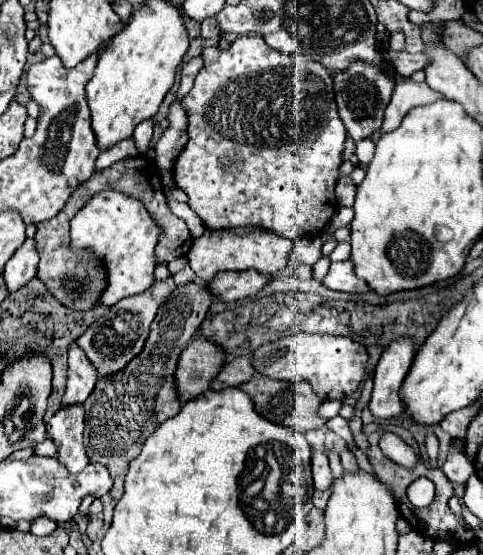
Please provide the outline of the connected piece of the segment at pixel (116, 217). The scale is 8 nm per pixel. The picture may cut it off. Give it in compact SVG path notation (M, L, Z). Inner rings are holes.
M100 191L96 193L70 221L70 247L74 251L90 251L96 259L102 261L102 265L106 267L106 289L98 299L98 305L102 307L112 307L114 303L118 303L124 297L130 295L138 295L144 293L146 289L152 287L154 279L154 267L156 267L156 257L154 257L154 249L158 245L158 231L156 231L156 223L152 221L150 213L146 211L146 207L124 193L118 191Z

